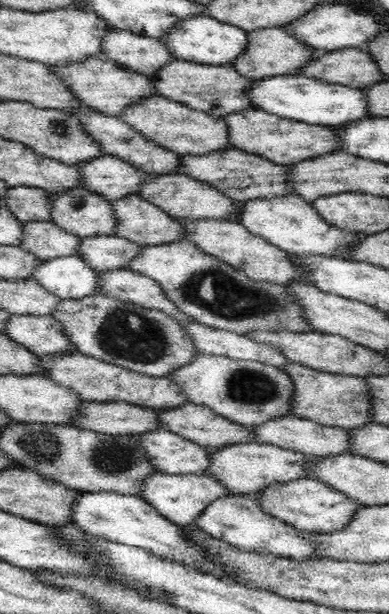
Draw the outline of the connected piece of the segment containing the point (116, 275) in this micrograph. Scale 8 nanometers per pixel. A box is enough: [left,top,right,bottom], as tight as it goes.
[97,268,196,324]

